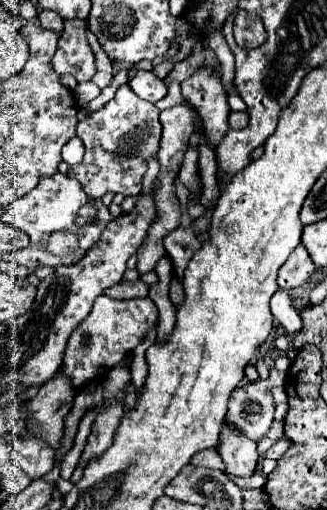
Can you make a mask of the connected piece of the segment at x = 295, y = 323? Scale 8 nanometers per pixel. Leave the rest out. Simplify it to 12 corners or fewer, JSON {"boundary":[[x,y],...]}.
{"boundary":[[287,291],[271,299],[271,313],[293,337],[303,325]]}

